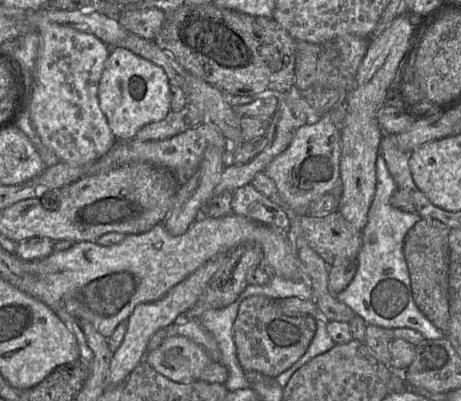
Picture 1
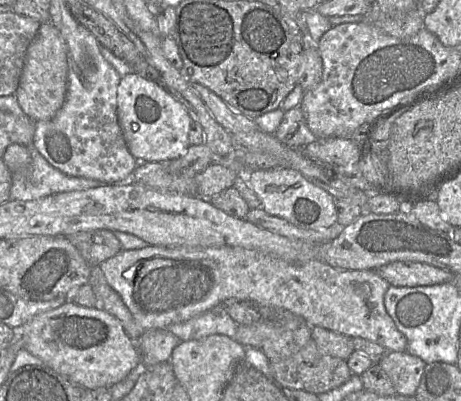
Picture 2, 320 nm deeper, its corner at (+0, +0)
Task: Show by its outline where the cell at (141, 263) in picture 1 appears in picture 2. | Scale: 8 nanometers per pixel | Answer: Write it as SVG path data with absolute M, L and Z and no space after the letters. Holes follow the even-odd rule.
M148 245L137 250L121 250L99 265L108 284L121 296L135 323L144 332L167 330L173 324L188 321L226 301L243 300L257 305L284 308L303 318L310 326L363 338L383 346L388 352L407 352L407 339L386 311L384 295L391 286L375 270L347 270L318 259L296 265L257 250L235 246L162 247Z

